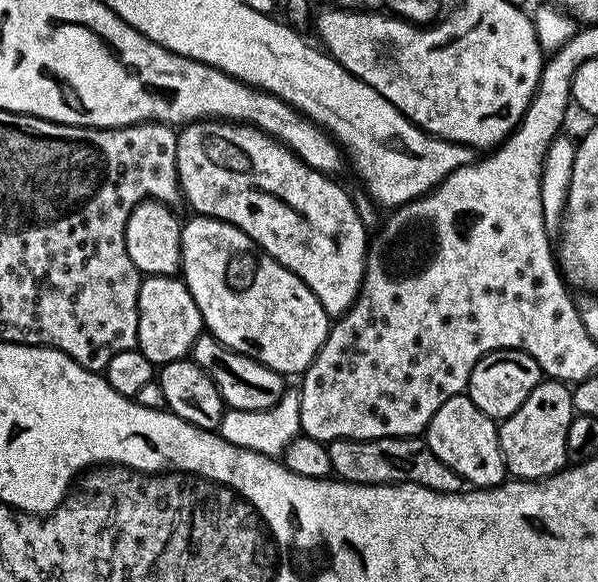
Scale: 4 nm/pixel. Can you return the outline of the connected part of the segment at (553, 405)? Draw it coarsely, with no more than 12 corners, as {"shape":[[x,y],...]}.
{"shape":[[544,378],[498,424],[508,476],[568,466],[572,388]]}

